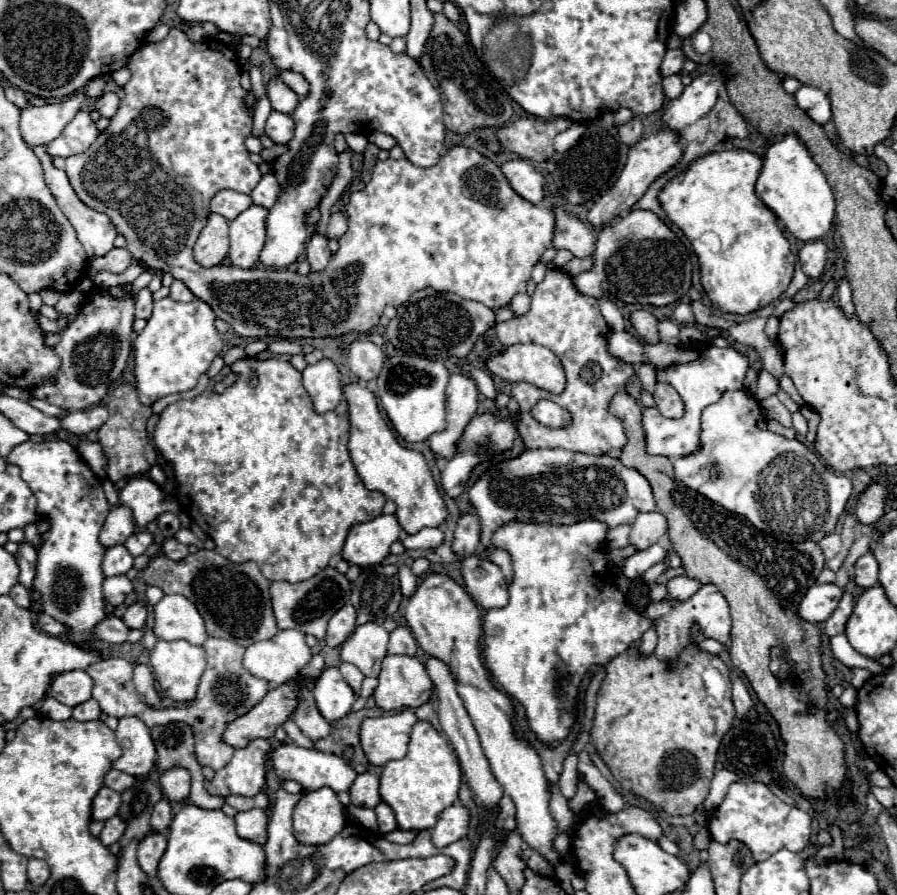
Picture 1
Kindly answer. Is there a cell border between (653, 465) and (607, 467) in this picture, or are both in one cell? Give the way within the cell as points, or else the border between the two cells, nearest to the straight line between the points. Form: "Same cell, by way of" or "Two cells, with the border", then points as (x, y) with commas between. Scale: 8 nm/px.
Two cells, with the border (619, 458), (623, 466), (634, 468), (647, 478), (655, 497), (656, 511)

